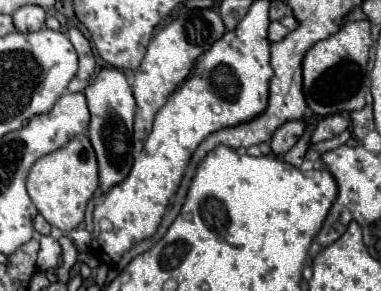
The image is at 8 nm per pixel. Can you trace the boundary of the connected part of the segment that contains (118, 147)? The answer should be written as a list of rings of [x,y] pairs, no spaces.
[[[113,67],[101,69],[101,73],[85,89],[85,97],[91,111],[89,139],[95,147],[99,161],[99,181],[103,195],[119,185],[131,171],[133,165],[133,119],[135,119],[135,99],[127,83],[127,77]]]

